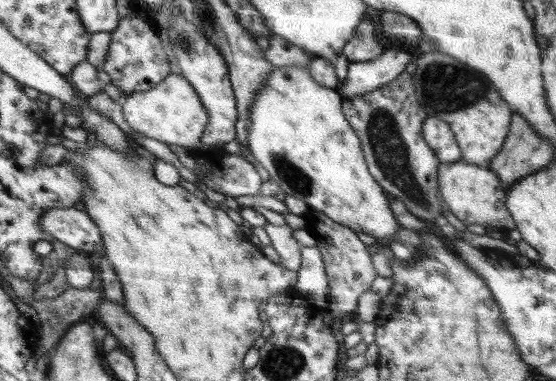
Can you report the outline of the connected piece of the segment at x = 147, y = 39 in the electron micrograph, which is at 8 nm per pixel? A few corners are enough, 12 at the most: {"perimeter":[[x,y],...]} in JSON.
{"perimeter":[[123,17],[103,71],[127,96],[167,79],[149,23]]}

